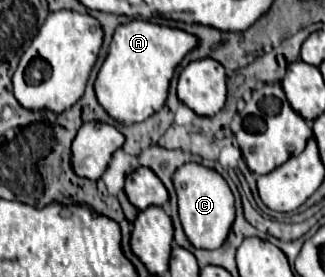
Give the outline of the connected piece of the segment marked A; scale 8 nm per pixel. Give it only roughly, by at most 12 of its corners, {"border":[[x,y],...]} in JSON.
{"border":[[135,19],[117,27],[95,83],[125,125],[165,105],[199,39]]}

